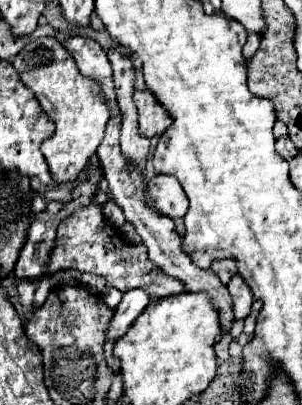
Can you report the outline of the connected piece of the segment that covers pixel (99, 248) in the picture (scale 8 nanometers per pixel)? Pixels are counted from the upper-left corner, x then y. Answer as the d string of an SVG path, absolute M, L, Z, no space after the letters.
M90 204L78 209L74 215L66 217L60 223L58 237L56 237L56 249L50 255L48 271L56 273L60 269L76 269L80 273L96 273L96 275L104 277L110 287L116 287L122 293L126 293L130 289L138 289L138 287L148 291L152 297L166 297L166 295L184 293L184 285L170 275L164 275L154 263L126 259L126 255L140 255L136 251L132 253L130 249L138 249L138 247L122 245L120 241L110 241L110 225L104 219L102 208Z

